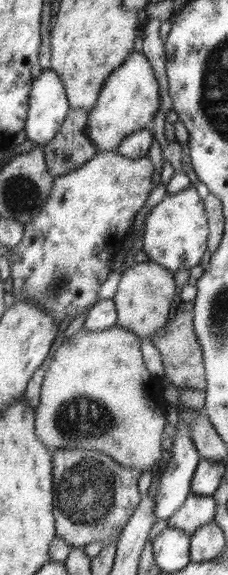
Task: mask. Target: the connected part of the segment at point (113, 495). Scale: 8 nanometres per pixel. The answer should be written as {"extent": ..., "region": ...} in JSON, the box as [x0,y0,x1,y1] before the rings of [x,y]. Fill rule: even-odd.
{"extent":[52,448,144,546],"region":[[[61,448],[52,453],[52,474],[54,481],[53,514],[55,518],[55,536],[64,540],[69,546],[87,546],[94,542],[102,542],[108,546],[116,542],[123,532],[124,526],[135,513],[140,502],[138,494],[138,478],[144,470],[128,468],[118,464],[112,456],[94,450],[72,450]]]}

